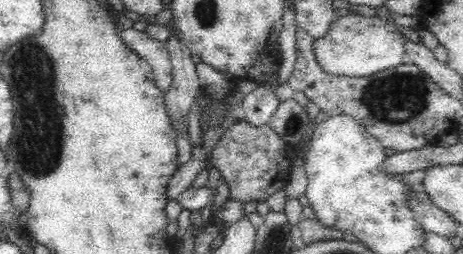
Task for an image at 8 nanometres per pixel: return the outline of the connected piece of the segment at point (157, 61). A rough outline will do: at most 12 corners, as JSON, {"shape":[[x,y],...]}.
{"shape":[[122,29],[120,39],[153,69],[165,95],[174,83],[165,42]]}

